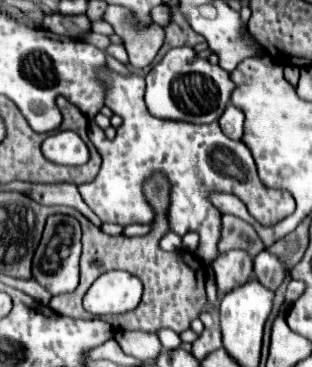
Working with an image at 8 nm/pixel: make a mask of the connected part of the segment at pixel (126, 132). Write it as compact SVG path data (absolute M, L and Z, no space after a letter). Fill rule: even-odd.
M102 66L102 68L96 70L96 76L98 76L98 80L102 76L100 82L106 86L104 104L114 114L118 114L122 118L122 126L116 130L116 138L114 140L94 142L94 146L98 148L98 152L102 156L102 168L100 168L98 176L94 178L94 182L78 186L84 202L96 212L96 216L102 222L114 222L114 224L120 224L120 226L128 226L128 224L152 224L154 210L144 200L142 182L154 170L164 170L164 174L172 182L172 202L170 202L170 210L168 210L172 232L176 232L180 236L184 236L186 232L198 232L200 234L200 250L196 252L196 256L202 262L206 262L206 264L218 254L216 244L218 244L218 238L220 238L220 212L210 204L208 190L222 190L222 192L236 194L238 198L242 198L242 202L248 206L248 210L252 210L252 216L260 224L264 224L264 226L278 224L280 220L284 220L286 216L290 216L294 212L296 202L292 200L292 194L288 190L278 190L278 188L264 186L260 182L260 176L256 172L256 164L254 164L254 158L252 158L248 146L242 140L232 140L232 138L224 136L224 132L220 130L218 122L212 122L212 124L190 124L190 122L162 120L162 118L152 116L148 112L146 104L144 104L146 80L138 72L120 74L120 72L116 72L116 70L108 68L108 66Z

